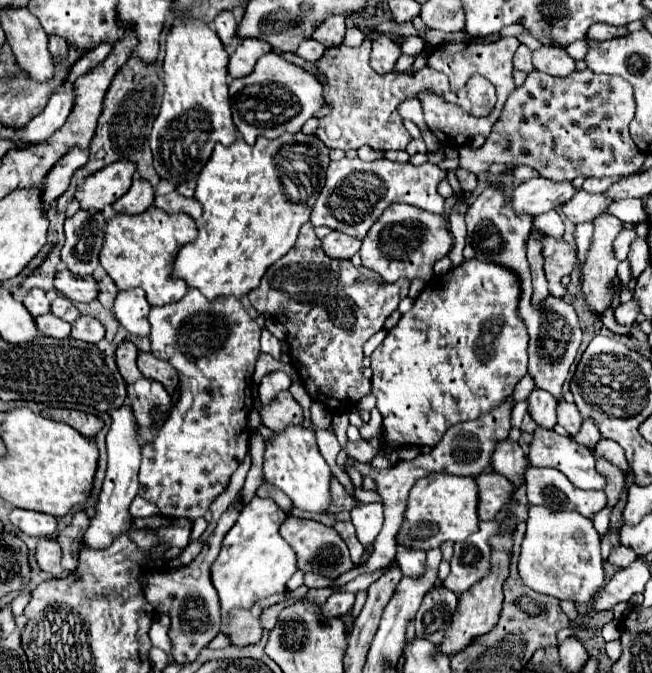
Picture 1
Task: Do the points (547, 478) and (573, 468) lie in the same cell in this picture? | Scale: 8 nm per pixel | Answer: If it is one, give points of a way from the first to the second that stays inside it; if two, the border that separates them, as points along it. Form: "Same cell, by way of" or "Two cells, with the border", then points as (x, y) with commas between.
Two cells, with the border (530, 466), (557, 469), (557, 471), (561, 471), (563, 475), (566, 475), (567, 479), (579, 489), (603, 490)

